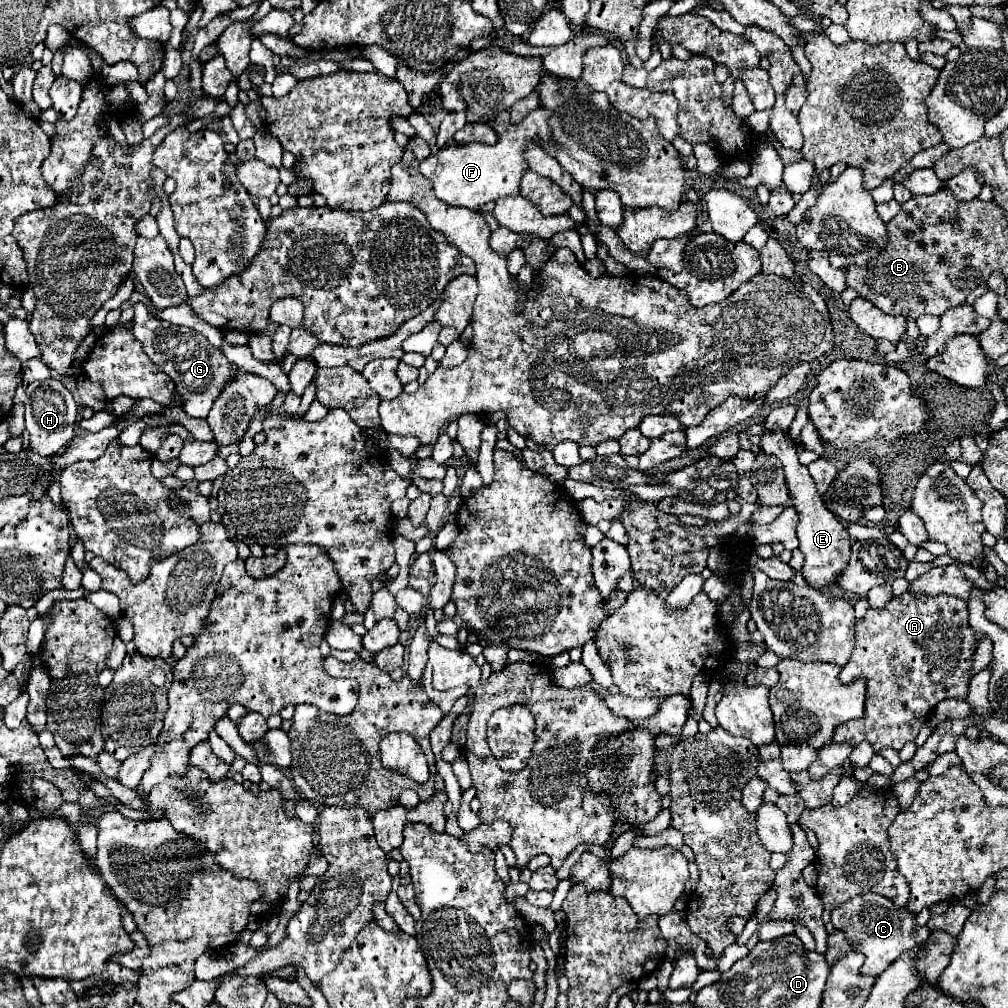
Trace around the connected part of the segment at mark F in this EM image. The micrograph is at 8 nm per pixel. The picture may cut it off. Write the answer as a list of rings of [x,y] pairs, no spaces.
[[[547,108],[533,110],[521,124],[511,124],[505,134],[499,136],[497,144],[465,144],[465,146],[447,146],[437,154],[431,154],[421,162],[421,174],[433,182],[435,194],[449,206],[463,206],[469,210],[479,210],[485,202],[495,202],[505,196],[519,194],[521,176],[529,170],[525,160],[527,142],[535,142],[537,138],[549,140],[551,130],[547,126],[551,112]]]

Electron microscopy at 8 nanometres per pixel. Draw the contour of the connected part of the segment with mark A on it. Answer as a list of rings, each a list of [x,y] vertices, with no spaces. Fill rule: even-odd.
[[[893,596],[883,608],[869,608],[865,616],[857,622],[857,644],[849,664],[843,666],[839,678],[841,682],[853,682],[855,678],[867,680],[867,702],[865,716],[861,720],[849,720],[841,724],[833,736],[833,742],[849,742],[851,746],[867,740],[877,752],[885,746],[901,750],[907,742],[915,742],[919,728],[929,720],[935,706],[945,698],[965,700],[969,692],[969,670],[973,664],[973,654],[977,648],[975,632],[967,622],[969,610],[963,600],[955,596]]]

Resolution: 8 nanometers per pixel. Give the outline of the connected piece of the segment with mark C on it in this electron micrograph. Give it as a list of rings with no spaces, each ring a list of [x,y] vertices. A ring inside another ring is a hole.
[[[861,894],[839,908],[833,910],[833,926],[835,930],[841,930],[847,938],[847,942],[853,946],[853,950],[865,954],[865,964],[861,966],[863,976],[877,978],[889,964],[893,964],[903,952],[913,950],[915,946],[923,944],[929,938],[927,926],[915,924],[915,914],[907,910],[895,910],[893,902],[889,902],[881,894]]]

